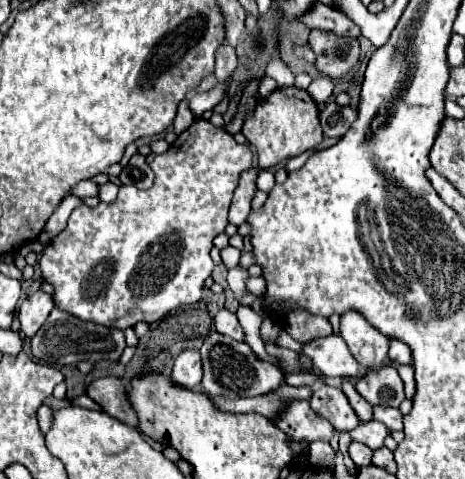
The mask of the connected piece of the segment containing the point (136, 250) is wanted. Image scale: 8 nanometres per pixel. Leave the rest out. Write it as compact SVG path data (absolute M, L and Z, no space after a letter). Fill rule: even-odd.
M195 119L193 125L183 131L175 143L161 155L155 155L155 159L149 163L153 173L155 173L155 183L151 189L137 189L137 187L127 187L127 185L121 185L119 187L119 195L113 203L99 203L97 207L87 207L87 205L79 205L69 221L67 221L67 227L63 233L59 233L47 247L45 251L41 253L41 259L39 259L39 265L41 265L41 273L43 273L43 279L53 283L55 285L55 293L53 293L53 299L55 299L55 305L61 307L63 311L69 311L73 315L77 315L79 319L85 319L85 321L93 321L93 323L99 323L99 325L107 325L107 327L117 327L117 329L127 329L127 327L133 327L135 323L139 321L145 321L145 323L155 323L155 321L161 321L169 311L181 307L181 305L191 305L195 301L201 299L201 291L203 291L203 283L205 279L211 275L213 271L213 259L209 257L209 251L213 249L213 239L225 231L227 227L227 211L229 211L229 205L231 205L231 199L233 199L233 193L239 185L239 177L243 171L251 169L253 167L253 153L247 145L239 145L233 135L225 129L225 127L217 127L217 125L211 125L211 121L207 119Z

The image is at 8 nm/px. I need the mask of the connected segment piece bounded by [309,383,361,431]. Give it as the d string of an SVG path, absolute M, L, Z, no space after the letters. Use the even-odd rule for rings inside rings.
M325 383L317 385L313 389L313 399L309 399L309 403L311 409L319 417L327 419L337 431L351 431L361 425L361 419L349 405L345 393L337 387L329 387Z

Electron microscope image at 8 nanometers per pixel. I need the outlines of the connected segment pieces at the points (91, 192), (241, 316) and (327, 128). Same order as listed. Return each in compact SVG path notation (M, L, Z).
M81 181L81 183L77 183L71 191L69 191L69 195L75 195L75 197L95 197L97 195L97 185L93 183L93 181Z
M243 305L237 309L237 319L239 319L239 323L241 323L241 327L243 327L245 335L247 335L245 343L249 343L251 349L253 349L261 359L269 359L271 363L277 363L277 359L273 359L271 355L267 355L267 351L265 351L265 347L263 347L263 341L261 341L261 337L259 337L259 327L261 327L263 319L261 319L253 309L245 309Z
M327 103L321 111L323 133L329 137L337 137L337 139L341 139L349 131L355 119L357 119L357 109L341 107L337 103Z

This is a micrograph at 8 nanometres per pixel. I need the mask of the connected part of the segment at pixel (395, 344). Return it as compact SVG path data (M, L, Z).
M391 339L391 349L389 349L389 359L395 363L411 363L411 349L399 341L399 339Z

